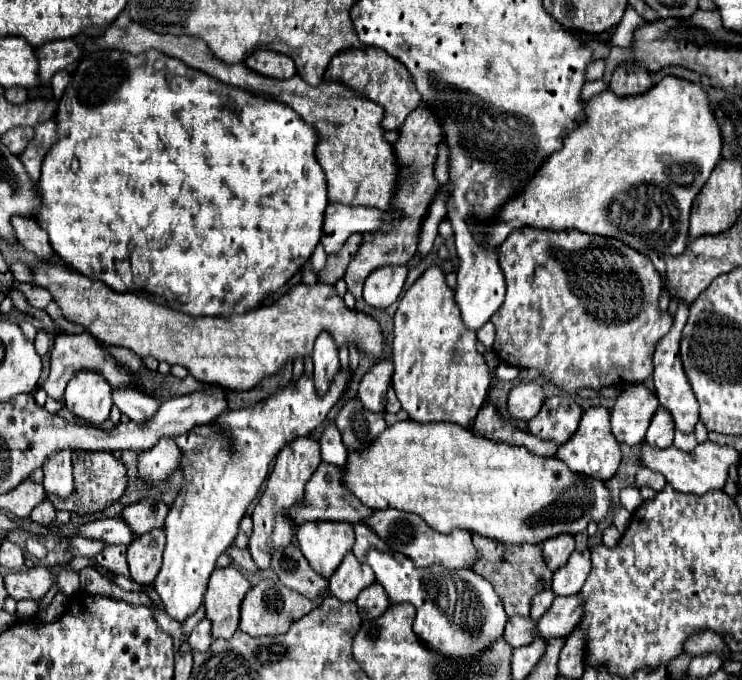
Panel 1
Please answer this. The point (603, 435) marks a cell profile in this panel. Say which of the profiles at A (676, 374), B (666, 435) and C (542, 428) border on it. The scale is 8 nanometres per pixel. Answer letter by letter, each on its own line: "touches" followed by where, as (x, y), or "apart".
A: apart
B: apart
C: touches (574, 431)

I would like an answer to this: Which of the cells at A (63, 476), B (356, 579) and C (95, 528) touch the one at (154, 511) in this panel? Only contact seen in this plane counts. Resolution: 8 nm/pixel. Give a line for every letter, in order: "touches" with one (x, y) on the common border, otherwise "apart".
A: apart
B: apart
C: touches (129, 524)

